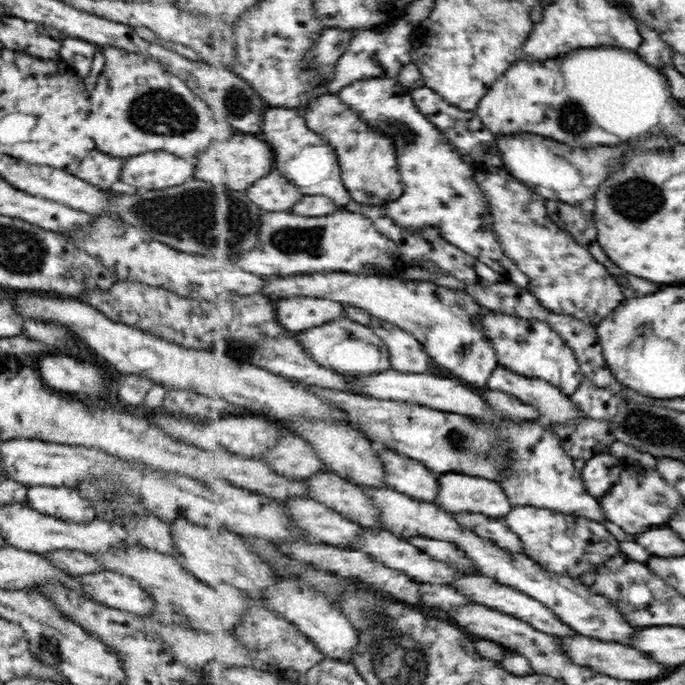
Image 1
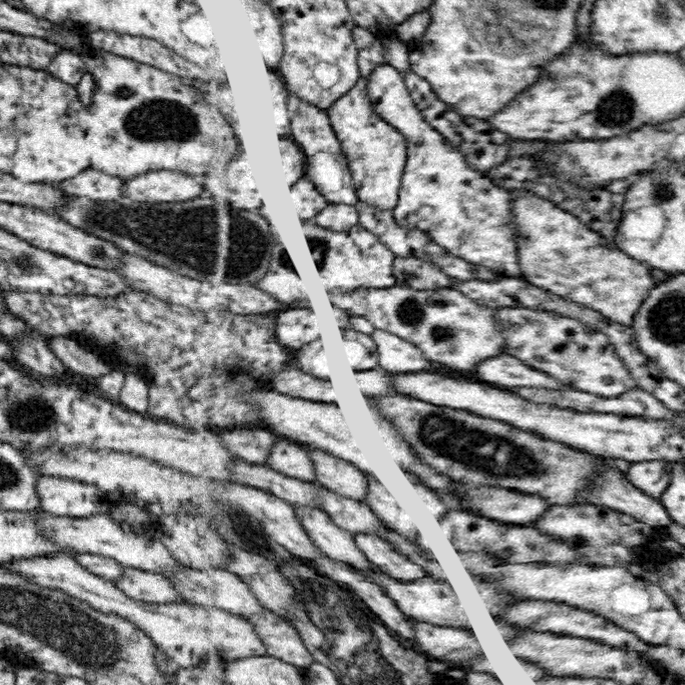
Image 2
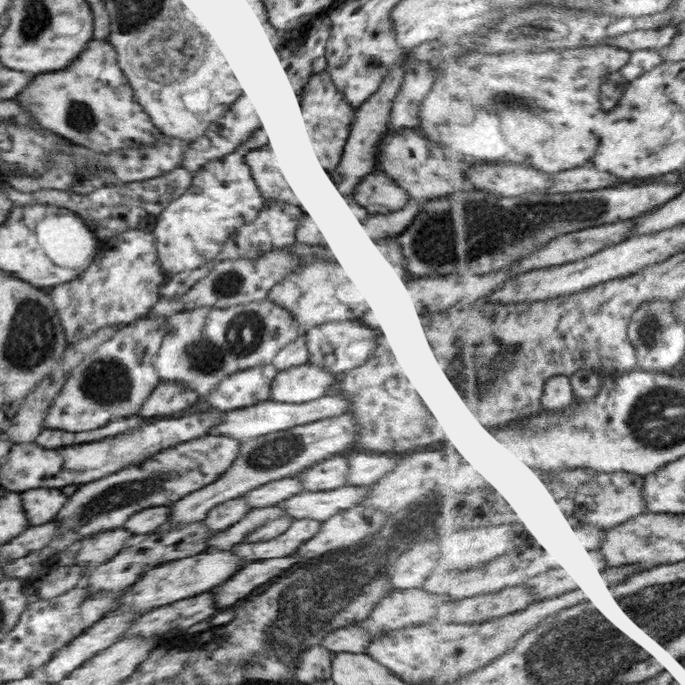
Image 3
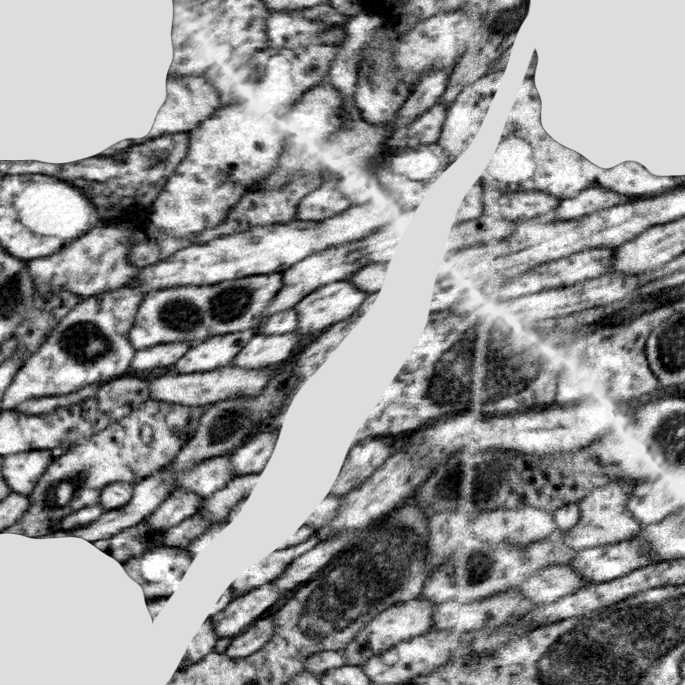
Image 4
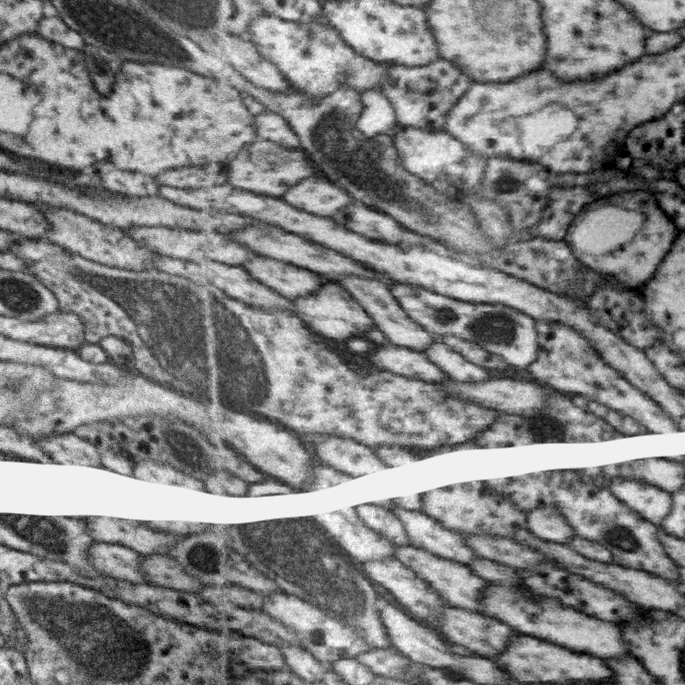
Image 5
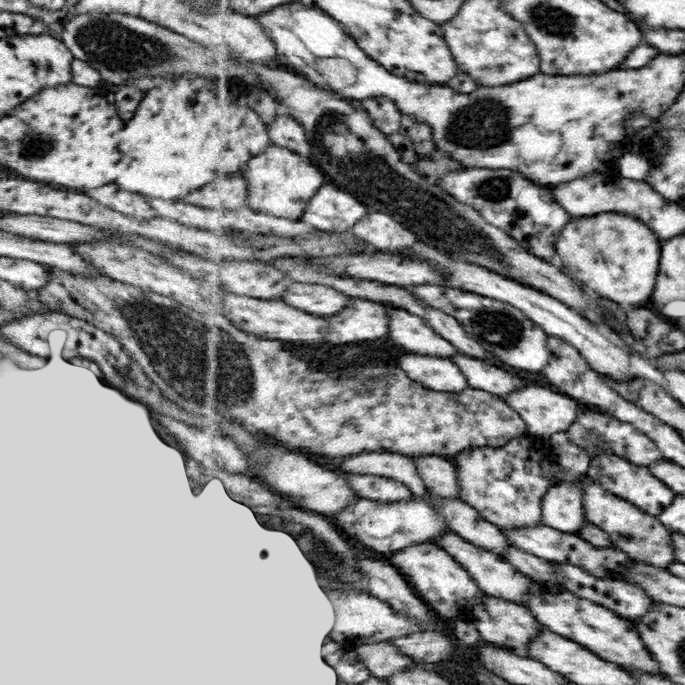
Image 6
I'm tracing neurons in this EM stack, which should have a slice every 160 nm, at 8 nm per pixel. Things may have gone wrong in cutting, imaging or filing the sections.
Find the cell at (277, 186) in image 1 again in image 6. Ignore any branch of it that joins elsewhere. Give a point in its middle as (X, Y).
(331, 209)

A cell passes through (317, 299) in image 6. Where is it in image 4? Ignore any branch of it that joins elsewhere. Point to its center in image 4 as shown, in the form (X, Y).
(437, 297)

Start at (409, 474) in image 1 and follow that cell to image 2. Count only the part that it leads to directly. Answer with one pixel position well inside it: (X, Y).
(386, 499)

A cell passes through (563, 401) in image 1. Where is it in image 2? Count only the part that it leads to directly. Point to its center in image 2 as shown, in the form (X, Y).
(508, 371)

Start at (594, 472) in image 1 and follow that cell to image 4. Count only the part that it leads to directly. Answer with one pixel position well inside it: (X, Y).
(19, 471)

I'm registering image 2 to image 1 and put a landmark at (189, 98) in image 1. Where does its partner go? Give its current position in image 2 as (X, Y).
(187, 109)

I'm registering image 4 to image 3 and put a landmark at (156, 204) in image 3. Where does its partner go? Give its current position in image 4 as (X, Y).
(153, 171)

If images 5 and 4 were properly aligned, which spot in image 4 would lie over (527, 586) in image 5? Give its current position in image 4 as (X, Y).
(131, 554)

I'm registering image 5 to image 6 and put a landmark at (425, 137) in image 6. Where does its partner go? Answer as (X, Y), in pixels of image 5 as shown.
(426, 127)

